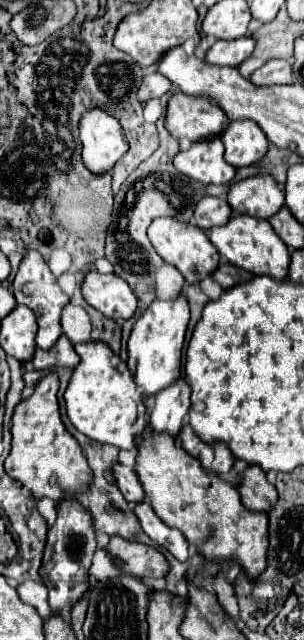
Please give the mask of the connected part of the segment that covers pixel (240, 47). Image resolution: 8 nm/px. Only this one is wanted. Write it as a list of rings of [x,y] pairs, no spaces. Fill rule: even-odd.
[[[250,36],[238,40],[218,40],[206,52],[206,62],[214,66],[238,66],[244,62],[254,50],[254,40]]]

